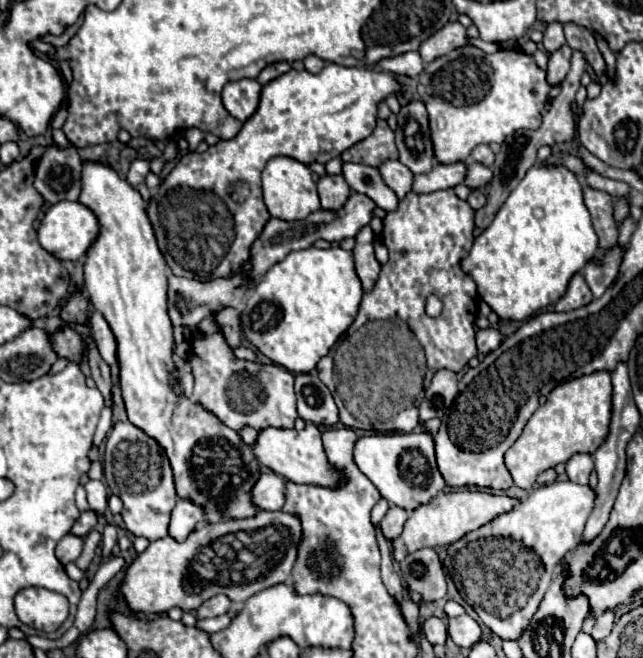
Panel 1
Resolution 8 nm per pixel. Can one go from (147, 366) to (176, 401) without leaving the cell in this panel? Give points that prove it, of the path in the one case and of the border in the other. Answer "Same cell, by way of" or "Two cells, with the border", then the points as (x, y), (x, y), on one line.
Same cell, by way of (156, 388)

